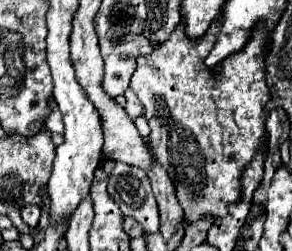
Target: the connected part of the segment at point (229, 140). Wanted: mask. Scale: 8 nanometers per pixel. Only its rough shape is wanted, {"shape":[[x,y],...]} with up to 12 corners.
{"shape":[[179,22],[131,90],[189,224],[267,150],[269,30],[209,70]]}

